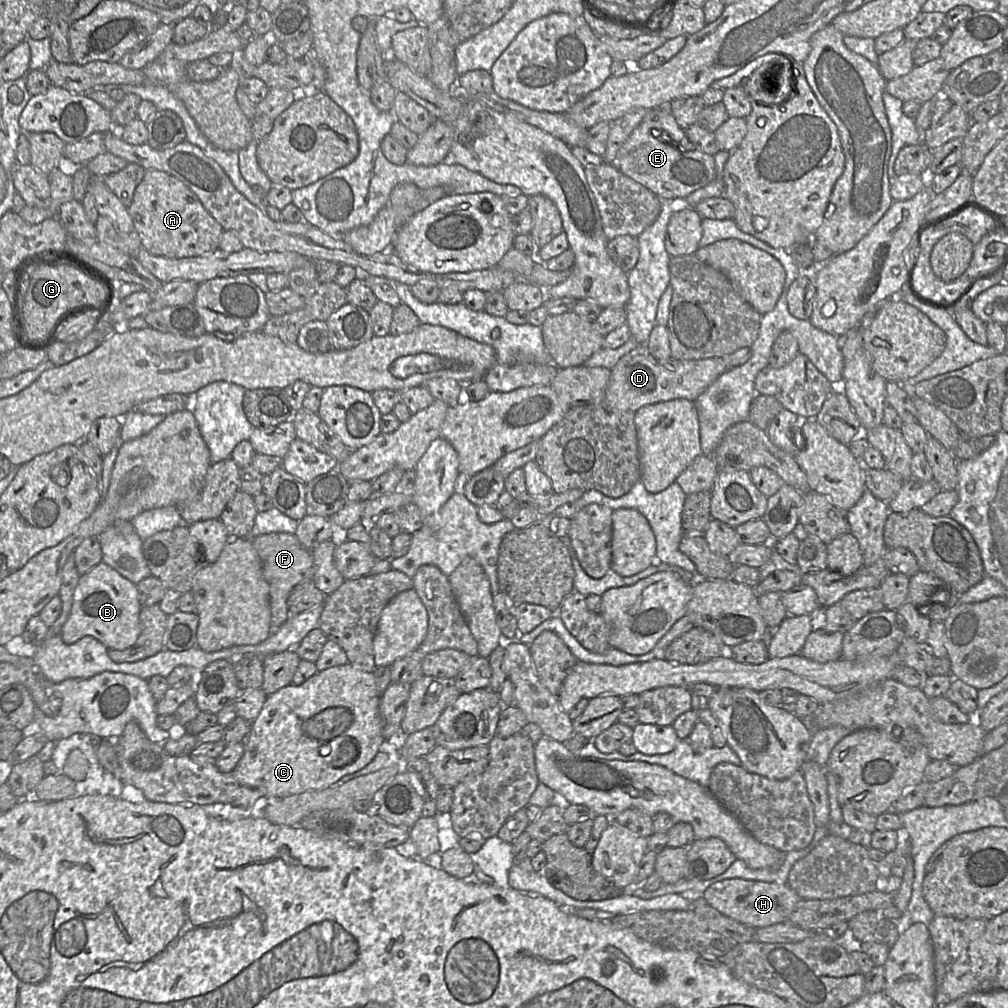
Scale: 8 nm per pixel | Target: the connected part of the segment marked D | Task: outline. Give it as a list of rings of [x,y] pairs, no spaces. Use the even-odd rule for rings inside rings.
[[[645,344],[624,355],[617,364],[611,368],[610,379],[607,384],[603,404],[612,411],[636,412],[639,408],[664,401],[685,398],[695,401],[707,388],[713,384],[729,368],[722,358],[699,360],[674,360],[660,361],[652,356]]]

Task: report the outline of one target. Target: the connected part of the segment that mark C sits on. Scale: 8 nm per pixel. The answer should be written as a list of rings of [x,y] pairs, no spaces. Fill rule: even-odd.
[[[350,663],[319,671],[300,685],[291,683],[268,695],[244,740],[244,754],[232,771],[234,778],[240,784],[258,790],[266,797],[285,797],[337,786],[342,777],[369,764],[385,741],[384,720],[379,708],[381,695],[374,673],[359,670]],[[338,736],[350,736],[355,739],[359,745],[359,755],[351,764],[334,768],[330,764],[334,758],[331,741]]]

